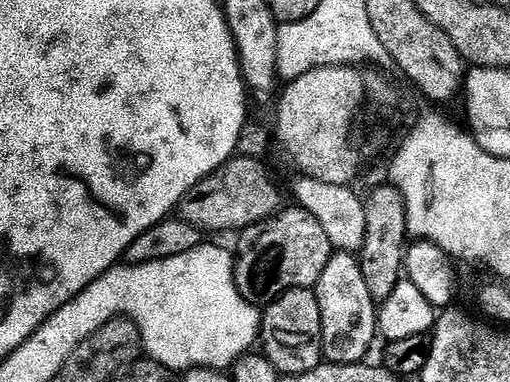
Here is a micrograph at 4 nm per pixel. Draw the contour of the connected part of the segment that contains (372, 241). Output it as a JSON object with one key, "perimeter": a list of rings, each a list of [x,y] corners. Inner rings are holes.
{"perimeter":[[[384,183],[369,194],[364,194],[367,233],[363,235],[363,245],[359,254],[363,279],[367,283],[367,291],[371,291],[374,301],[380,303],[391,295],[405,272],[405,255],[409,228],[407,227],[407,211],[403,195],[392,185]]]}

